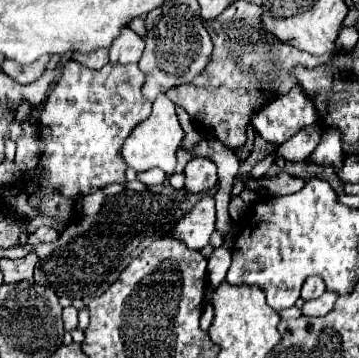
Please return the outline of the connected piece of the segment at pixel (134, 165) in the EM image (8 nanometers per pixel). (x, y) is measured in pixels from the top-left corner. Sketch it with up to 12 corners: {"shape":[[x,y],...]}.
{"shape":[[160,95],[122,143],[136,173],[174,173],[184,129]]}

